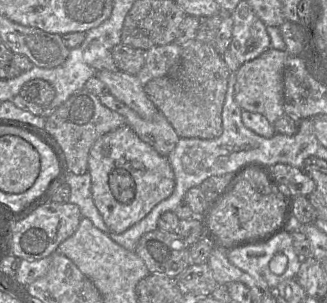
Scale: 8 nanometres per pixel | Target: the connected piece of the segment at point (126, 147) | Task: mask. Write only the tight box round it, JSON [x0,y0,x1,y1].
[88,124,175,233]

